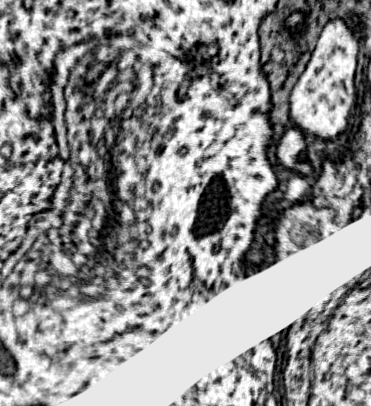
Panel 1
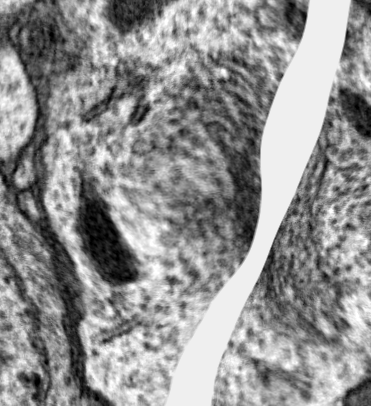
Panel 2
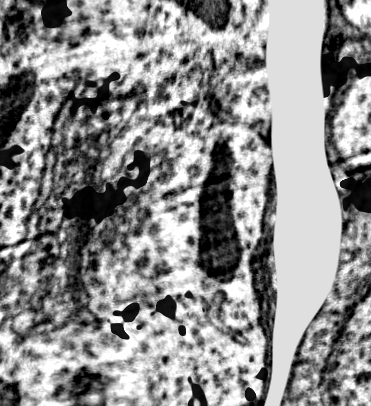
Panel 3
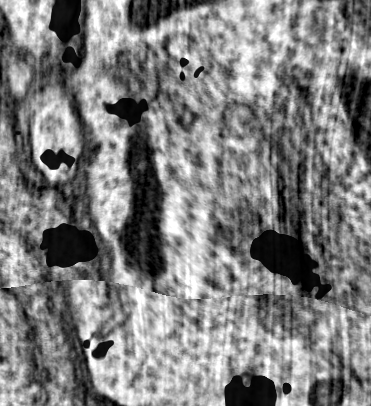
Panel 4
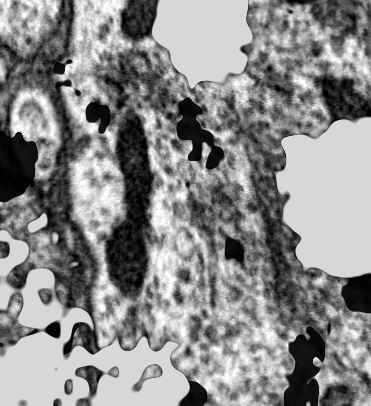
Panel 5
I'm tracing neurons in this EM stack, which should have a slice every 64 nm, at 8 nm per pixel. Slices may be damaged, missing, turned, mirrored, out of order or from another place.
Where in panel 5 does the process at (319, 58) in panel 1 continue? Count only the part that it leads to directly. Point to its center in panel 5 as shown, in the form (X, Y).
(33, 135)

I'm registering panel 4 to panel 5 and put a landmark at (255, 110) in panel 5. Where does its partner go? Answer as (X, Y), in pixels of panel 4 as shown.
(279, 114)

